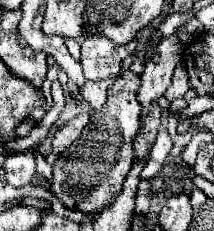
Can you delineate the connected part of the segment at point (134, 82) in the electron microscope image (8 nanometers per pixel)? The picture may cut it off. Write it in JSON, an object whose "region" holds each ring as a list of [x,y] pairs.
{"region":[[[126,70],[108,90],[106,104],[92,112],[90,126],[84,128],[82,138],[78,138],[56,162],[54,178],[50,182],[50,192],[68,208],[98,214],[118,192],[122,192],[122,182],[130,172],[134,162],[132,142],[140,132],[140,112],[142,106],[136,100],[140,86],[140,76]]]}

